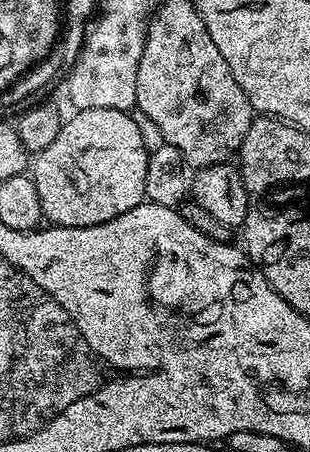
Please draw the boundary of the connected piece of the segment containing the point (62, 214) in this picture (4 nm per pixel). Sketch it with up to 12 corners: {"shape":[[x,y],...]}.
{"shape":[[88,108],[32,158],[43,219],[95,226],[147,201],[139,119]]}

